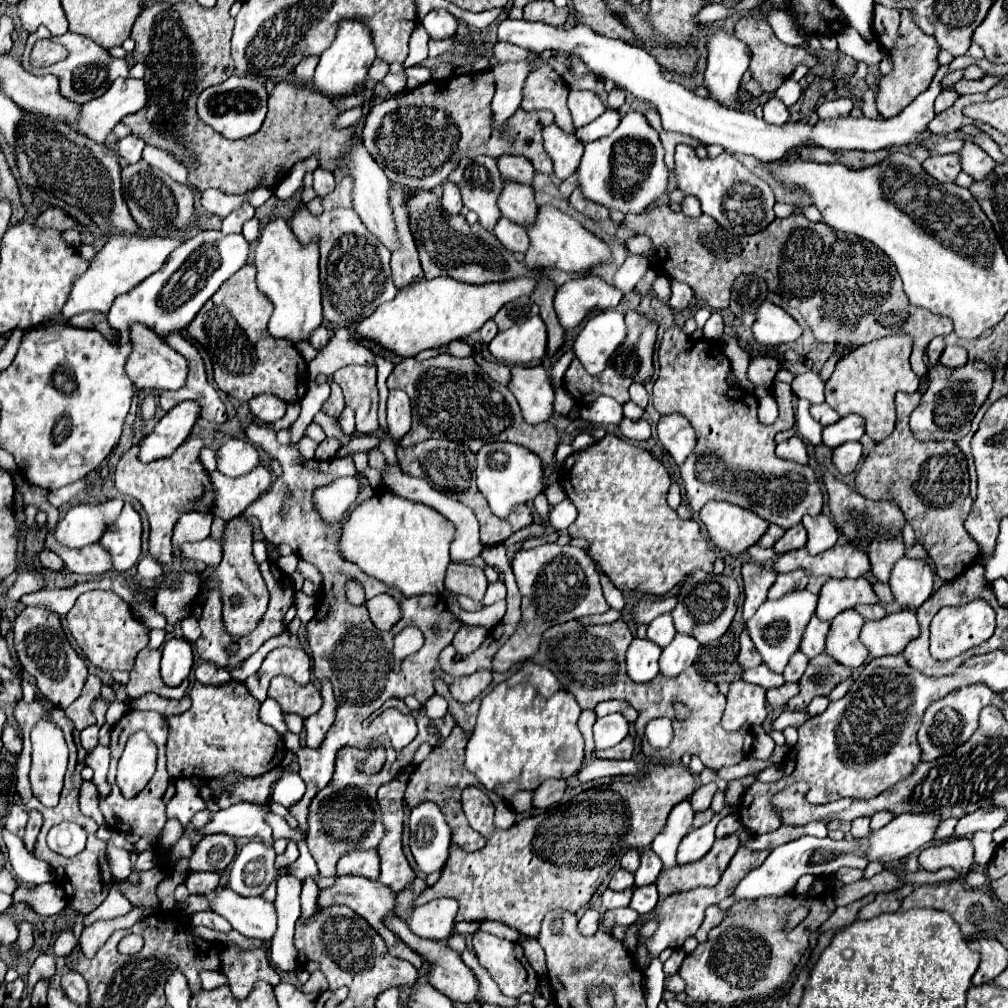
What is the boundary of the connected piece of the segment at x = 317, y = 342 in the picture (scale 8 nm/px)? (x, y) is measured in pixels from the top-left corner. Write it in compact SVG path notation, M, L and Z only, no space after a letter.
M320 326L318 330L314 330L314 334L312 334L312 338L310 338L310 344L312 344L316 350L320 350L320 348L324 348L324 346L328 344L328 340L330 340L328 330L326 330L324 326Z

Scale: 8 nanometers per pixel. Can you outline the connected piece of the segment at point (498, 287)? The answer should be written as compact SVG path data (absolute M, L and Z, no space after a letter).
M442 276L434 280L416 282L404 290L398 290L396 298L378 306L372 316L362 320L356 328L360 338L378 342L384 350L400 358L414 358L422 350L446 348L454 340L468 338L472 332L480 330L486 320L510 300L528 296L536 286L534 278L514 278L508 282L490 282L482 286L472 286L458 282L454 278Z

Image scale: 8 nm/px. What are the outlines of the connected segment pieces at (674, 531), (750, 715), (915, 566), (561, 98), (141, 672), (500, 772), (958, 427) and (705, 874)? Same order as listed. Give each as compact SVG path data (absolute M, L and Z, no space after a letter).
M608 432L602 440L594 442L590 448L582 452L574 452L560 468L560 486L566 496L578 508L578 518L572 526L568 526L568 534L572 538L584 538L590 542L588 556L596 560L600 570L612 580L612 584L620 590L642 590L648 594L662 596L672 590L678 582L682 582L688 574L704 570L712 572L712 564L716 560L714 550L704 538L698 522L680 520L676 510L672 510L666 502L668 488L672 484L666 468L642 446L634 446L612 432Z
M744 680L730 684L728 704L722 716L724 730L740 730L740 726L760 726L766 720L766 690Z
M902 558L892 570L890 588L900 606L920 608L934 592L934 570L924 560Z
M542 64L528 76L528 86L524 94L522 108L530 110L550 110L556 118L554 122L568 134L574 134L574 124L566 106L568 86L560 74L554 72L552 66Z
M140 650L136 656L136 664L130 670L130 680L126 684L126 692L130 698L138 698L142 694L154 692L164 698L176 698L180 700L191 684L191 678L187 678L182 686L168 688L160 678L160 650Z
M528 662L482 698L478 722L466 746L468 772L504 800L520 790L536 790L546 778L570 778L582 768L584 758L578 718L580 706L574 694L554 672Z
M968 362L966 366L956 370L948 370L938 364L934 370L928 370L928 374L930 374L930 386L924 392L922 402L916 406L916 410L910 416L910 430L914 438L920 442L928 442L928 440L958 442L968 434L972 418L988 398L994 370L990 370L984 362Z
M730 834L716 840L712 850L698 862L664 870L656 880L658 898L662 900L670 896L674 894L674 890L680 892L680 890L692 890L698 886L716 886L716 882L720 880L722 872L726 870L728 862L732 860L738 848L740 848L740 842L736 834Z

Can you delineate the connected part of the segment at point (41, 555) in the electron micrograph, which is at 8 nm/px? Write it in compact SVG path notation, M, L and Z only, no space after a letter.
M40 550L36 558L48 570L62 570L64 568L64 562L60 562L60 556L56 556L52 550Z

